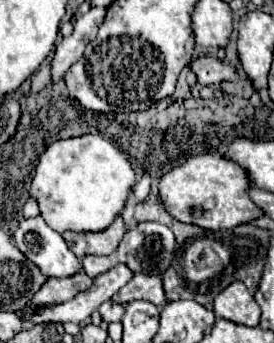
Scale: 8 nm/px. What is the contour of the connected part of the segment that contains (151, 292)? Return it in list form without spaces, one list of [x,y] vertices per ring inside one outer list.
[[[135,274],[129,284],[125,284],[117,294],[113,294],[111,300],[119,304],[129,304],[133,300],[149,300],[155,306],[163,306],[167,302],[163,296],[161,278],[153,274]]]

